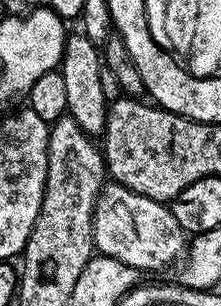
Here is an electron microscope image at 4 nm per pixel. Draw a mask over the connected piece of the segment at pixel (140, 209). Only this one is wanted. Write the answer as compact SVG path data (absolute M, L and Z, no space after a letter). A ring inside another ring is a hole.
M115 181L105 182L96 202L94 241L99 254L114 257L142 273L175 264L186 251L186 232L178 225L171 206L142 197Z

